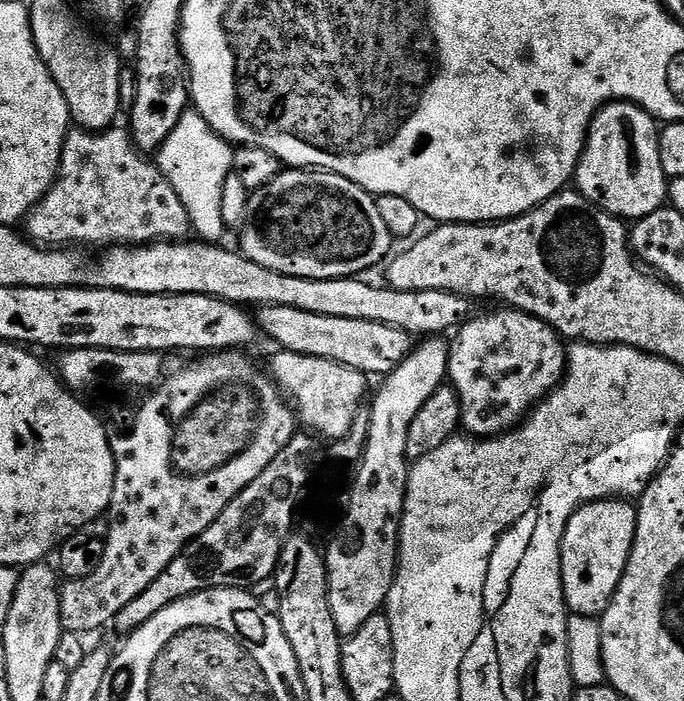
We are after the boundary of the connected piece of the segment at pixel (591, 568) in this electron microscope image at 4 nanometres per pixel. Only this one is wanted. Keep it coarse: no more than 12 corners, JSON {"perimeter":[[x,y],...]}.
{"perimeter":[[627,499],[582,504],[560,543],[564,603],[603,616],[636,541]]}

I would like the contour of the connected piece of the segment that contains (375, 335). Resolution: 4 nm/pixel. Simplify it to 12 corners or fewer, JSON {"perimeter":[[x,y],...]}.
{"perimeter":[[261,307],[254,319],[283,351],[373,377],[414,347],[378,322]]}

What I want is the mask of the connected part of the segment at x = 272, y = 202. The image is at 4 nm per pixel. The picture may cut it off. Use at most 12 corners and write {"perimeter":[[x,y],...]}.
{"perimeter":[[282,170],[248,197],[246,259],[359,277],[394,238],[350,178]]}

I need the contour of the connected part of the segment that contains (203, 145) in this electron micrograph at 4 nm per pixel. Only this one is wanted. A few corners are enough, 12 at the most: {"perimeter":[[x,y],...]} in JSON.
{"perimeter":[[194,110],[158,153],[192,232],[220,244],[233,145]]}

